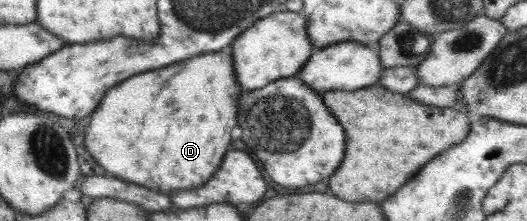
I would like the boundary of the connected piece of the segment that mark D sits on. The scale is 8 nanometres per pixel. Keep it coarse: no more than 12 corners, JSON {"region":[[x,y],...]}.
{"region":[[231,46],[104,94],[84,145],[163,194],[215,174],[242,91]]}

